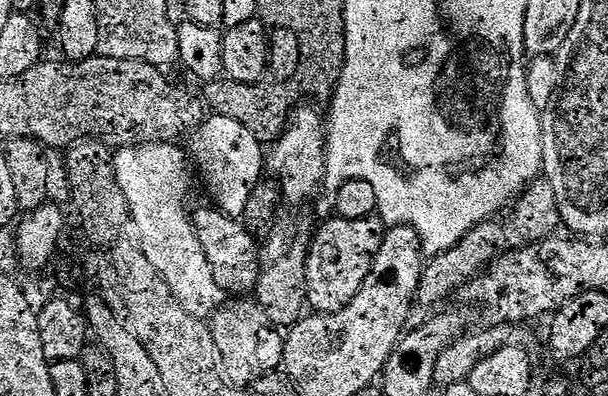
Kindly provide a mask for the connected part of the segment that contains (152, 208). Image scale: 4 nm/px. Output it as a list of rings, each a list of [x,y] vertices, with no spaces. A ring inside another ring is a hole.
[[[145,142],[142,148],[121,148],[117,156],[112,157],[113,172],[117,175],[117,185],[121,188],[124,203],[128,204],[135,218],[135,226],[139,226],[139,236],[147,258],[151,258],[151,266],[155,266],[167,286],[171,286],[179,306],[183,306],[187,314],[205,320],[217,313],[219,306],[225,303],[227,295],[215,282],[211,263],[204,253],[204,246],[200,244],[198,229],[194,221],[189,221],[189,212],[185,209],[185,191],[189,188],[191,164],[187,159],[186,149],[177,147],[181,146],[173,142]]]

